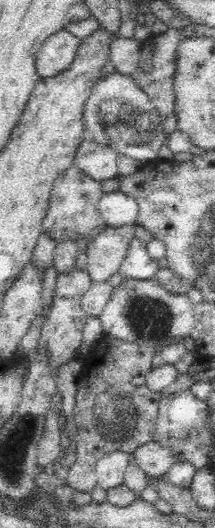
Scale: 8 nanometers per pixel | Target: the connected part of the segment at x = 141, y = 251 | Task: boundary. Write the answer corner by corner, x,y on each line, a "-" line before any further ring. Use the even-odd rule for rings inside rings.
135,238
130,242
126,257
119,266
123,280
148,280
155,278
159,262
152,259
147,251
147,242

